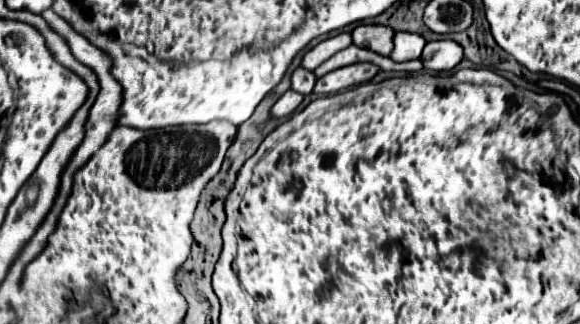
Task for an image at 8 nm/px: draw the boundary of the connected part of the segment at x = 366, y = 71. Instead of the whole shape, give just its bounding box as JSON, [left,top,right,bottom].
[315,63,379,95]

